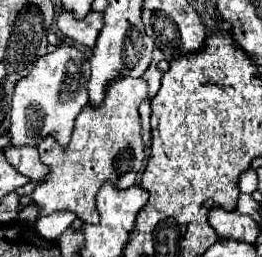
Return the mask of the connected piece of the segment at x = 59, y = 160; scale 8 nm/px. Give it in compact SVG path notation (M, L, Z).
M122 78L106 90L104 104L100 108L86 106L74 124L72 140L66 150L58 148L52 140L42 140L38 146L40 160L50 168L44 182L30 194L30 203L18 213L18 222L31 224L38 216L48 216L58 210L74 212L76 218L96 224L96 194L104 182L112 182L116 188L130 188L136 176L144 170L144 142L140 138L138 106L146 98L148 86L144 78Z

